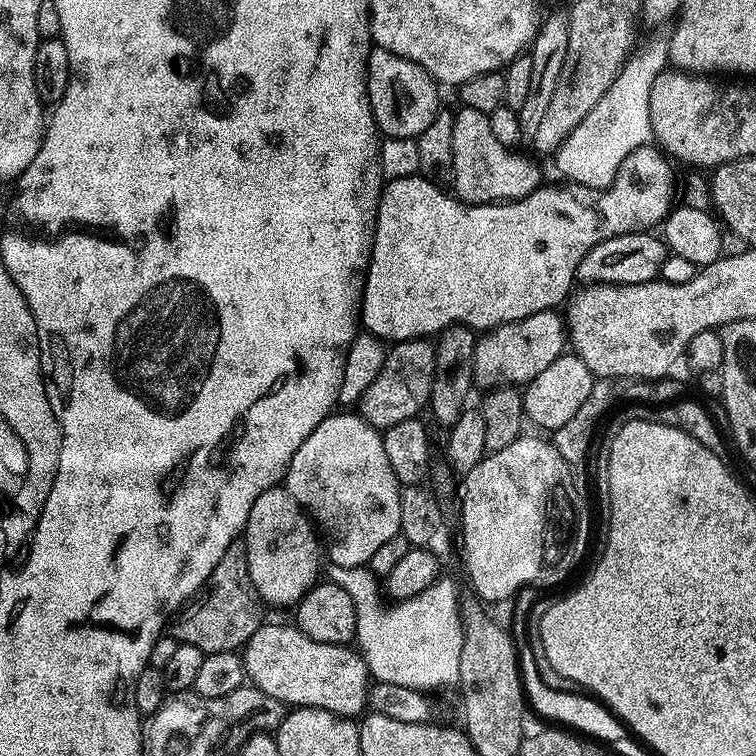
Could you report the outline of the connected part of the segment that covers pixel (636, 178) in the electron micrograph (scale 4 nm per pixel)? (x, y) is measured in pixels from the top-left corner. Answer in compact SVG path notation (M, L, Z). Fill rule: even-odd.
M647 146L635 150L621 164L615 180L610 187L603 191L596 191L584 185L571 182L559 182L535 188L529 196L511 202L497 202L494 204L465 204L456 199L455 195L443 192L439 183L425 180L423 176L407 176L397 180L388 180L380 194L380 205L376 211L376 233L372 239L372 256L368 260L368 270L364 273L364 291L360 298L358 309L359 319L362 321L366 332L381 342L399 342L403 340L418 340L432 338L449 328L451 324L462 324L473 330L491 330L518 322L530 314L538 314L549 310L556 310L569 299L576 280L576 267L578 262L596 244L621 236L627 232L638 232L651 229L651 224L659 225L674 208L672 202L672 176L664 162L665 155L654 146Z

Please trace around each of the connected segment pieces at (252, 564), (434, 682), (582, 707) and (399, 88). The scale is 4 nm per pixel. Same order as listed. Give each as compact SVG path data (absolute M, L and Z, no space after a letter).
M277 486L266 490L266 494L258 494L242 533L242 543L248 555L250 582L254 582L254 590L265 605L295 606L317 583L322 544L308 513L287 488Z
M438 578L429 588L422 590L422 594L399 601L390 612L380 609L381 593L377 592L372 592L368 596L368 612L360 610L356 613L355 643L360 655L364 657L369 673L381 684L421 690L448 688L451 684L459 685L459 662L466 637L466 624L460 621L460 596L456 593L455 582Z
M528 585L516 592L512 600L514 608L512 610L512 628L510 627L512 643L516 646L516 655L520 665L523 691L531 711L533 708L538 715L545 716L548 720L557 720L560 723L557 725L563 726L565 729L575 730L577 733L585 732L586 735L593 736L596 740L605 740L608 746L612 746L619 739L629 737L630 733L627 727L607 704L588 694L551 689L540 678L532 648L528 643L530 615L532 614L533 606L540 599L540 592L537 592L537 590L538 588L535 585Z
M373 47L368 55L368 97L376 127L385 137L411 140L422 134L441 111L437 81L414 62L385 48Z

